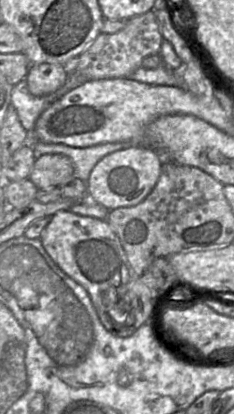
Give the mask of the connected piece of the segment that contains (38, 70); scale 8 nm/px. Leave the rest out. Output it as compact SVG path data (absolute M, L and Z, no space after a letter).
M40 63L31 65L26 79L28 89L35 96L46 96L62 87L70 65Z

